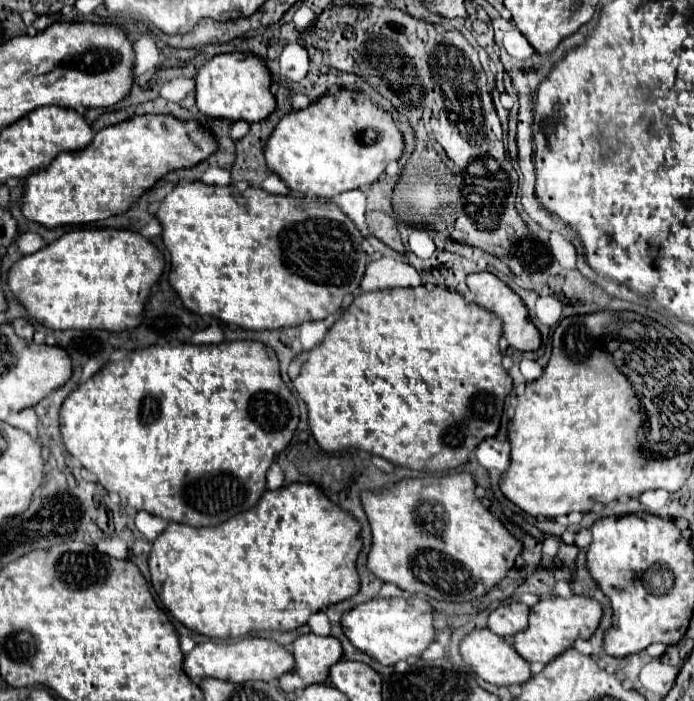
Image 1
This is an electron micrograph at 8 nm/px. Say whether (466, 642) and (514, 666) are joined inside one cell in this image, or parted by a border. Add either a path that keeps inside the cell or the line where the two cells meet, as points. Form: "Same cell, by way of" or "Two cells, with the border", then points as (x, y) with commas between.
Same cell, by way of (490, 657)

